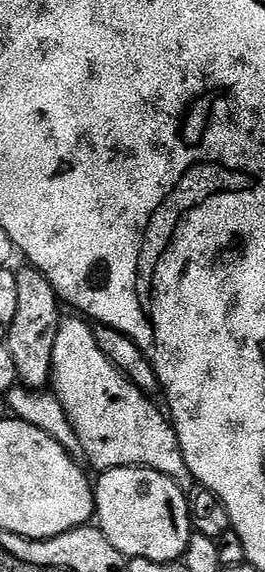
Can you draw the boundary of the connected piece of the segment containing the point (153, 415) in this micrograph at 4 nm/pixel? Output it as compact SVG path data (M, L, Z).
M62 317L59 336L55 336L51 390L57 395L59 404L63 404L63 412L67 412L71 428L75 428L75 436L79 436L84 461L89 461L97 472L114 470L120 466L142 466L144 470L154 470L167 476L180 490L192 490L195 479L191 468L187 468L187 460L183 460L177 434L166 411L162 407L160 410L150 395L144 394L139 388L135 388L135 384L127 381L111 364L111 360L107 360L107 356L99 352L99 344L93 335L94 327L84 317L72 317Z

